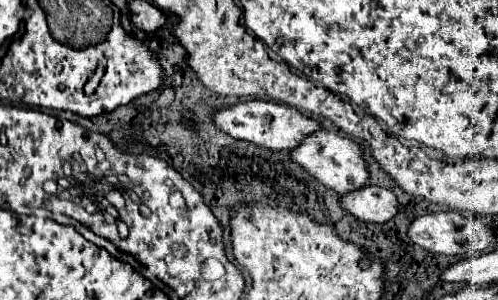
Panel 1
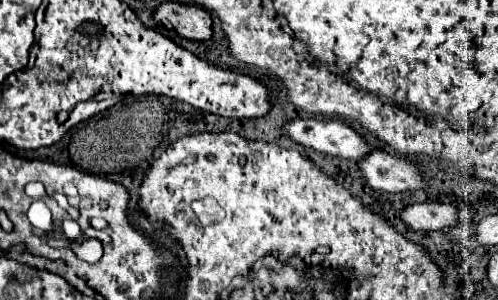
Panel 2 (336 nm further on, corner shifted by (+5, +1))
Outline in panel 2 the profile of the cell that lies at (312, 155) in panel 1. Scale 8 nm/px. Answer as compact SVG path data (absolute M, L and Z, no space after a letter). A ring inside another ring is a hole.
M385 150L369 152L359 162L359 172L373 190L405 192L425 186L417 164L399 156L391 156Z

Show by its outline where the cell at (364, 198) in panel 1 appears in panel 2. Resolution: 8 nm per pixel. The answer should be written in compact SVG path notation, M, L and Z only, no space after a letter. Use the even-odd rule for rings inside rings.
M423 202L405 206L401 210L401 220L413 230L443 230L455 222L473 221L473 208L467 204L458 209L445 203Z

